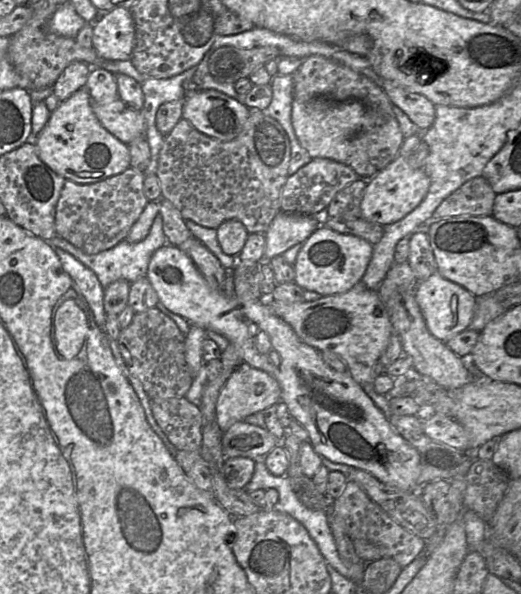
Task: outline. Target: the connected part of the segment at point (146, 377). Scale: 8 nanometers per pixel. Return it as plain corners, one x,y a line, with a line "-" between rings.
157,308
134,315
130,325
121,330
118,346
130,371
142,384
150,401
184,397
192,377
185,359
185,337
177,324

